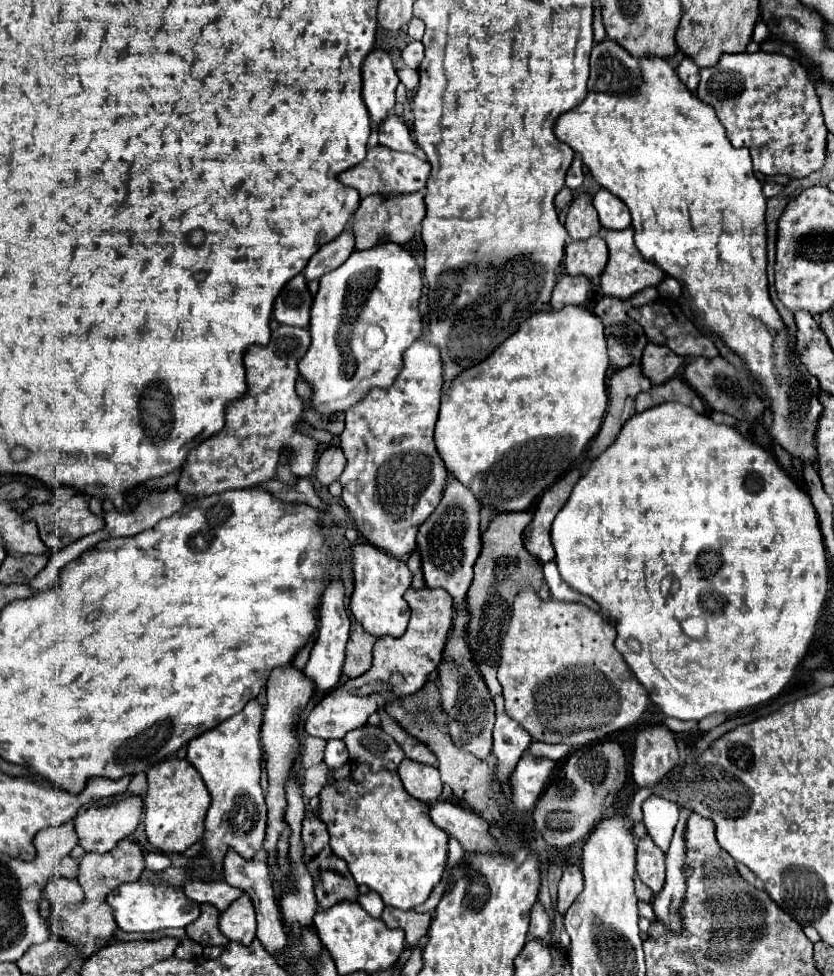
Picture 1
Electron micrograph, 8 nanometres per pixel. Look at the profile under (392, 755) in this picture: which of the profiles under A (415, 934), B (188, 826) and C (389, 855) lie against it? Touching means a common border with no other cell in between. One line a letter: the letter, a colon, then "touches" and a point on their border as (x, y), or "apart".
A: apart
B: apart
C: touches (371, 768)

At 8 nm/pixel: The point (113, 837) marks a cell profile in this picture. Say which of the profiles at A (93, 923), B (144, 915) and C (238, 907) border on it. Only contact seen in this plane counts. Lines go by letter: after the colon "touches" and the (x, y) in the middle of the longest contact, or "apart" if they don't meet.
A: touches (109, 850)
B: apart
C: apart

